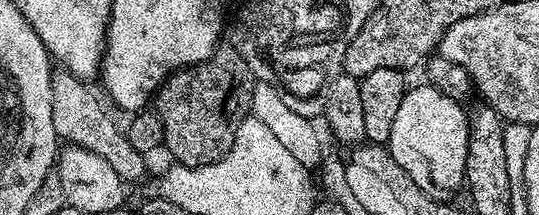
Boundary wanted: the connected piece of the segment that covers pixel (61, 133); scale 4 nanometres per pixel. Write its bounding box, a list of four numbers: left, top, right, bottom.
[51,70,146,182]

